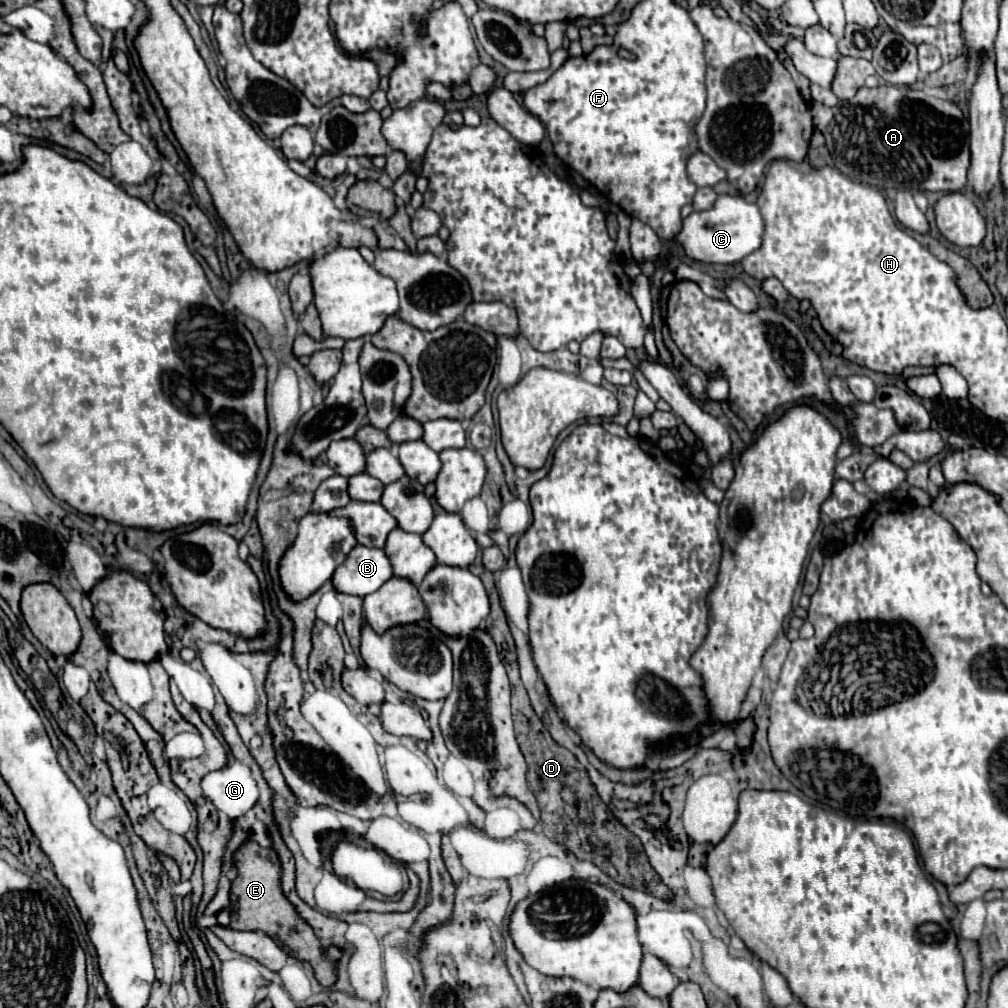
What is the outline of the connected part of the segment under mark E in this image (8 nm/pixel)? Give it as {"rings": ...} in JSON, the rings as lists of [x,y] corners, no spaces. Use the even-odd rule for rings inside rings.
{"rings":[[[247,840],[237,850],[235,864],[239,868],[239,876],[235,878],[233,888],[231,888],[231,928],[235,928],[235,930],[261,930],[261,932],[269,934],[271,938],[277,938],[279,942],[289,946],[297,954],[299,960],[309,962],[313,968],[319,966],[319,982],[323,986],[331,986],[337,976],[335,962],[327,958],[325,948],[321,946],[321,942],[313,934],[313,928],[309,928],[309,924],[305,924],[305,920],[301,920],[301,916],[297,916],[297,910],[293,908],[293,904],[289,904],[289,900],[285,900],[285,894],[281,892],[281,860],[277,860],[277,852],[273,848],[261,848],[255,840]]]}

